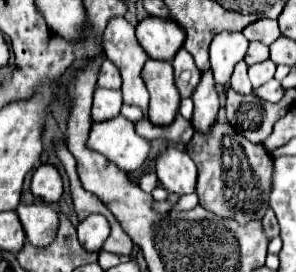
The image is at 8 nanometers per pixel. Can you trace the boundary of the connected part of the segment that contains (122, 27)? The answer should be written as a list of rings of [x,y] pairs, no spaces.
[[[120,16],[112,18],[104,30],[102,46],[106,58],[110,58],[122,74],[124,102],[140,106],[146,112],[148,90],[140,78],[140,72],[144,62],[148,60],[148,54],[138,44],[134,36],[134,26]]]

